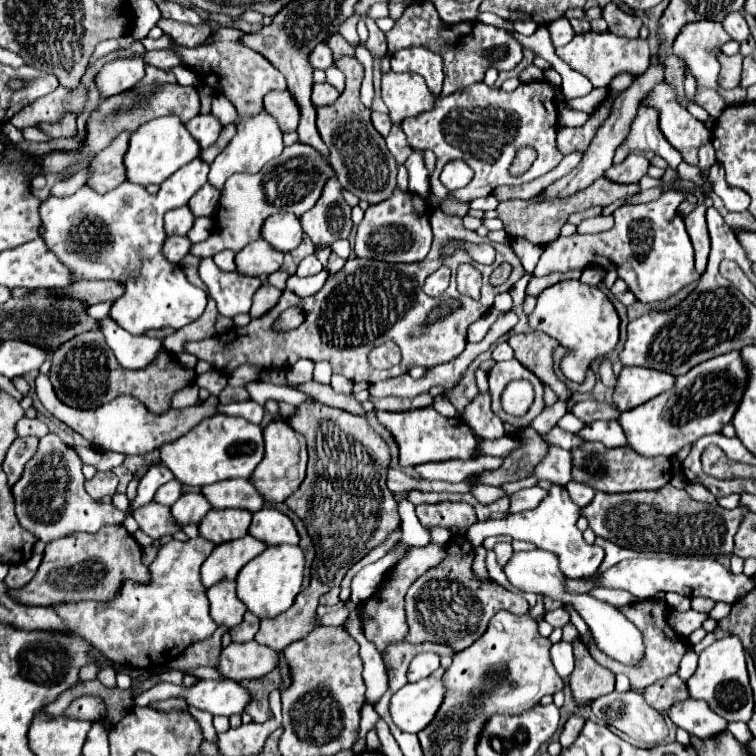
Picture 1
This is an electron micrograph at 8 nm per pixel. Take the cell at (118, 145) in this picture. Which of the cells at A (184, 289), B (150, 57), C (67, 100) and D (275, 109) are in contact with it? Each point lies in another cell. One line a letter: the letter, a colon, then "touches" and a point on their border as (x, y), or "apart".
A: touches (104, 192)
B: apart
C: apart
D: apart

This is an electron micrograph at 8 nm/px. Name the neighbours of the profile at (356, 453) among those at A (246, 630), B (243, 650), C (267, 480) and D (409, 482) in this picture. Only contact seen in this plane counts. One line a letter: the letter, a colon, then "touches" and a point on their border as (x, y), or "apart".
A: touches (257, 629)
B: touches (266, 646)
C: touches (306, 460)
D: touches (386, 482)

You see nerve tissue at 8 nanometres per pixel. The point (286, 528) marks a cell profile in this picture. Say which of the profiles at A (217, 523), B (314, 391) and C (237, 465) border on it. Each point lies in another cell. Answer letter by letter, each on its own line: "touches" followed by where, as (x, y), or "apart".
A: touches (250, 523)
B: apart
C: apart

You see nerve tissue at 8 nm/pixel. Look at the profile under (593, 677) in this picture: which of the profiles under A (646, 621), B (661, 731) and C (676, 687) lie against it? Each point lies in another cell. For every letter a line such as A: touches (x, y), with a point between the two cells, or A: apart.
A: touches (598, 662)
B: touches (602, 696)
C: apart

